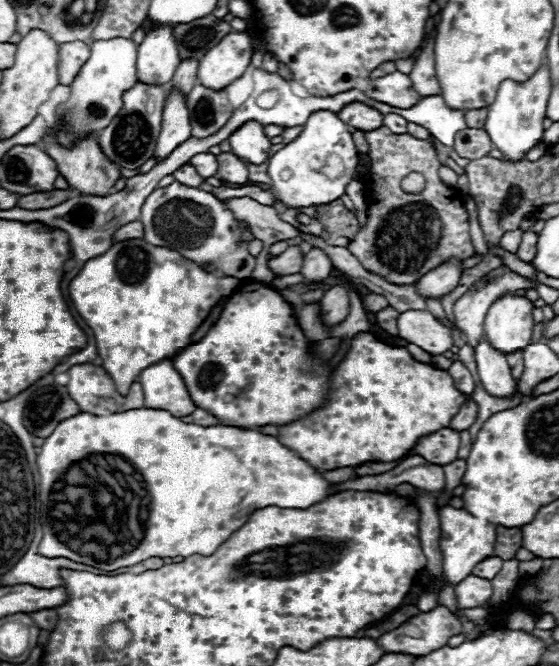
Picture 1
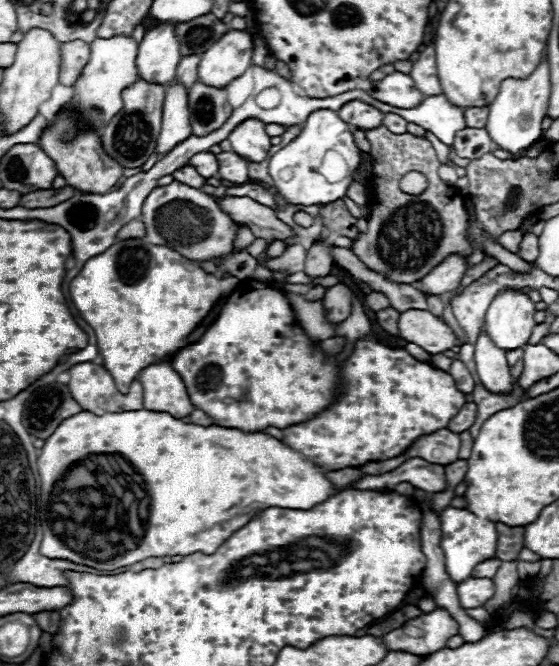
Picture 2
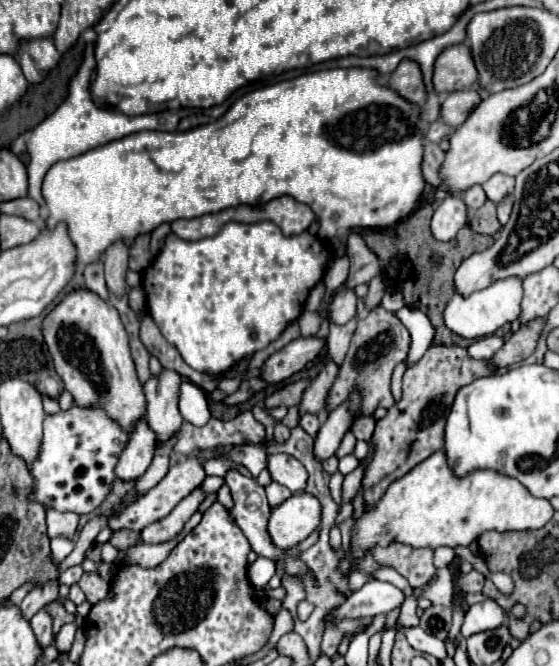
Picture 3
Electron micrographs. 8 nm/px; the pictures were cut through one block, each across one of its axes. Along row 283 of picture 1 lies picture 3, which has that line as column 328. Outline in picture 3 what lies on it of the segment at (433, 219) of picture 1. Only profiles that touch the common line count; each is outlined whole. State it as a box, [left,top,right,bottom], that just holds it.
[324,306,410,416]

